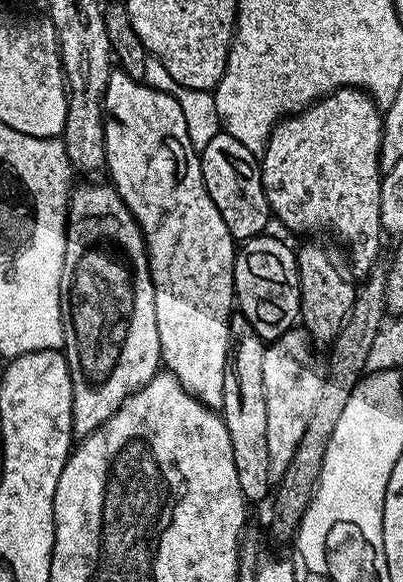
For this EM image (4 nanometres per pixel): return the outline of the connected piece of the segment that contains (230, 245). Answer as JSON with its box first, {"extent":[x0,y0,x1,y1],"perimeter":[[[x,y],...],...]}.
{"extent":[102,70,236,410],"perimeter":[[[114,70],[111,71],[108,78],[102,107],[104,109],[104,142],[106,143],[105,171],[110,172],[109,183],[113,184],[114,189],[120,194],[120,198],[128,206],[130,213],[136,218],[136,222],[142,228],[142,236],[146,239],[146,256],[150,259],[150,277],[156,302],[156,326],[160,330],[162,364],[202,404],[207,404],[209,408],[215,410],[221,409],[224,398],[224,372],[231,359],[229,322],[232,309],[236,304],[234,299],[234,257],[236,255],[234,235],[230,233],[228,226],[224,226],[224,218],[220,218],[220,210],[216,210],[216,202],[212,202],[212,198],[204,186],[199,149],[194,148],[188,138],[188,130],[184,126],[184,113],[180,110],[180,102],[176,102],[173,94],[151,88],[143,81],[128,78],[128,74],[124,71]]]}

